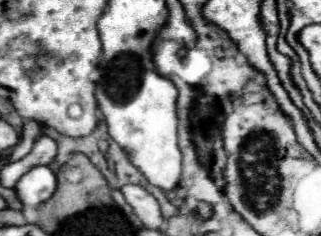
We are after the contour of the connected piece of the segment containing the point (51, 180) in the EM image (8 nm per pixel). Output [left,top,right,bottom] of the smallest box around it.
[16,165,58,207]

